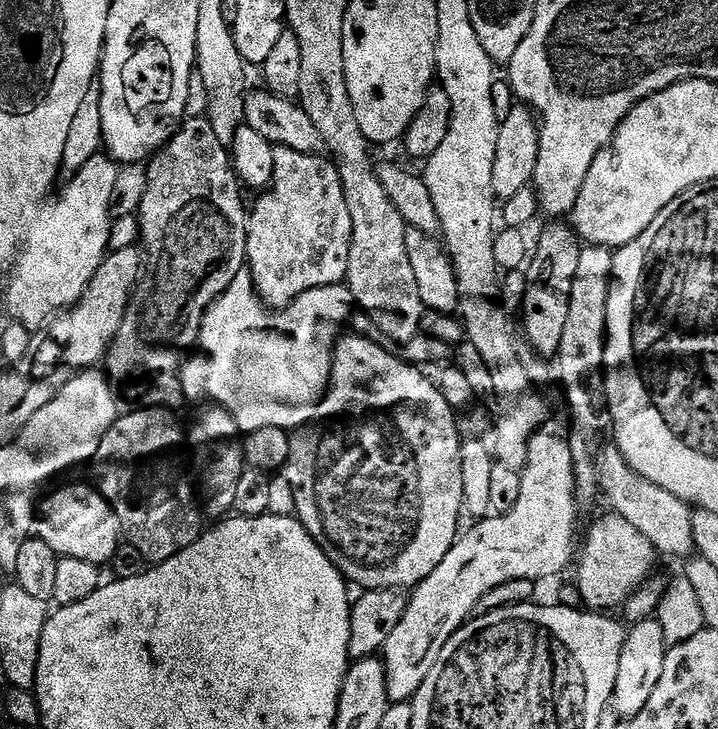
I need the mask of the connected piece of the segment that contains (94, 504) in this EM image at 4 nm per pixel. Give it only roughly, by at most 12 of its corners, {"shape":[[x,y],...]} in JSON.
{"shape":[[95,487],[60,488],[35,535],[61,558],[111,565],[118,514]]}

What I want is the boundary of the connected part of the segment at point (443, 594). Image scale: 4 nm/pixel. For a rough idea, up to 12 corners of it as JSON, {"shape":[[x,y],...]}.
{"shape":[[563,435],[528,444],[514,510],[473,523],[408,596],[382,649],[408,702],[502,582],[578,552]]}

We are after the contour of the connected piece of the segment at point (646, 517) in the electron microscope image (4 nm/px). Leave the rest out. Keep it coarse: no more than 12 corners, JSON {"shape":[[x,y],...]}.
{"shape":[[615,446],[600,490],[664,556],[696,552],[693,509],[654,486]]}

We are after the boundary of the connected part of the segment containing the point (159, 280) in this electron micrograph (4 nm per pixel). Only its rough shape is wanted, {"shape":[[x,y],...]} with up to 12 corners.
{"shape":[[185,119],[147,161],[146,275],[109,381],[186,404],[180,352],[245,271],[229,149]]}

